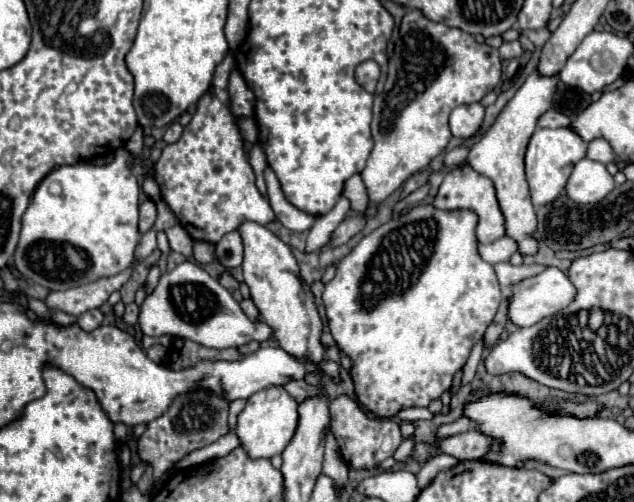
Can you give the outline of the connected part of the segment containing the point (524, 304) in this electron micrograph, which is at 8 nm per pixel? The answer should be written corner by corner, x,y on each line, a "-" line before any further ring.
548,266
544,272
532,276
532,278
524,278
522,282
512,286
512,292
508,296
508,320
512,324
516,324
518,328
532,326
532,324
540,322
542,318
552,316
558,310
566,308
572,302
574,294
576,294
576,290
574,290
572,282
568,280
568,276
554,266

